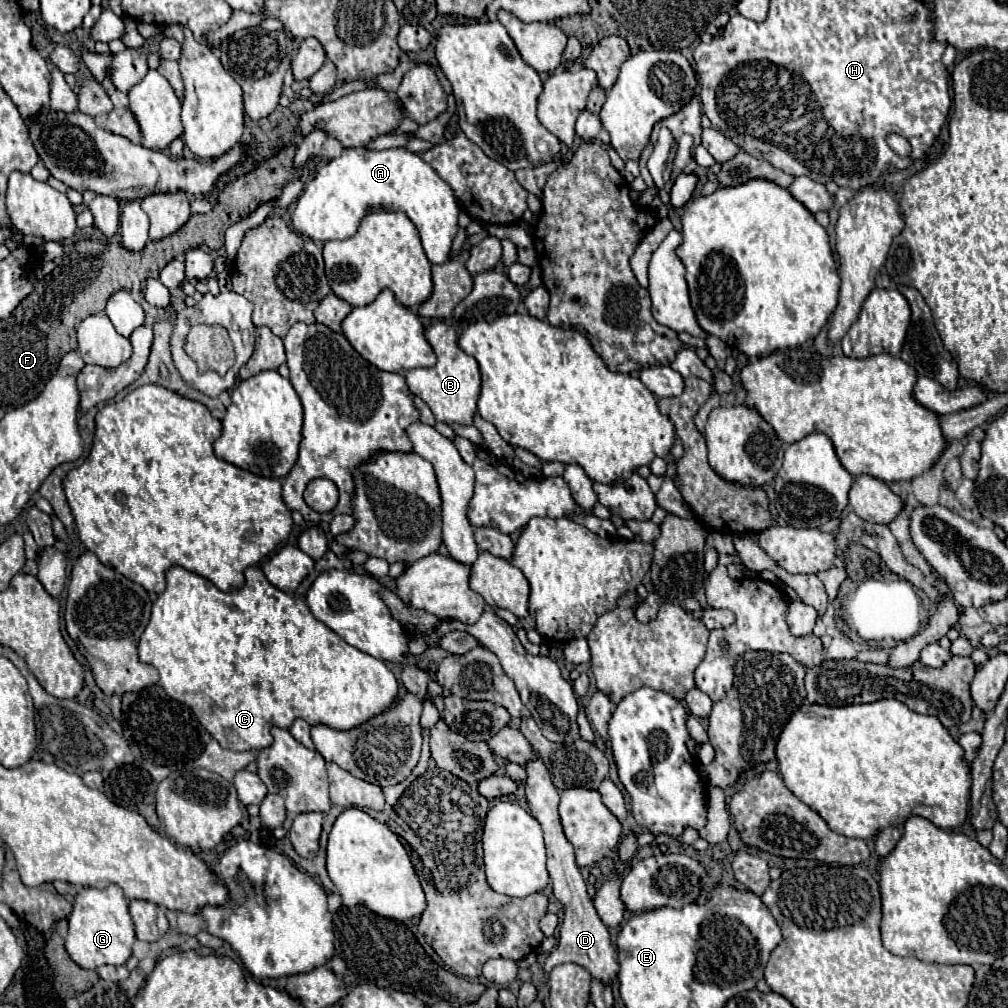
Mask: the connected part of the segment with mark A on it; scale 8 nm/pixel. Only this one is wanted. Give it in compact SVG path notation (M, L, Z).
M366 147L344 149L340 157L326 163L298 197L292 225L312 241L348 239L360 221L374 211L400 211L416 225L430 263L448 261L452 241L458 233L458 205L448 183L416 153L402 147L370 151Z

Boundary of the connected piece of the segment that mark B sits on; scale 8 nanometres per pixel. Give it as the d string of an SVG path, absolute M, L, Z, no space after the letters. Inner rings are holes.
M434 323L426 329L426 339L436 351L438 363L430 369L412 369L406 373L408 389L428 403L434 417L442 423L472 425L476 415L476 401L480 395L480 369L474 357L458 347L456 331L446 323Z

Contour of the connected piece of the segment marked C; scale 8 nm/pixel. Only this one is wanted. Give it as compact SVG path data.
M184 567L168 569L166 581L168 581L168 587L154 601L150 623L146 625L146 629L144 629L142 637L140 637L140 643L138 643L140 661L150 663L150 665L154 665L158 669L162 689L172 699L188 705L192 709L192 713L196 715L196 719L202 723L202 727L206 731L210 731L212 737L220 745L224 745L226 749L233 751L260 751L260 749L266 749L270 745L270 729L274 725L278 725L282 729L290 729L294 719L298 719L298 717L304 719L310 725L328 725L328 727L338 729L338 731L348 731L348 729L354 729L356 725L362 725L364 721L368 721L368 719L388 711L396 703L400 689L398 689L398 681L396 681L394 673L386 667L386 663L376 659L376 657L372 657L372 655L368 655L368 653L358 651L356 647L348 645L342 637L332 633L332 629L328 629L322 621L316 621L316 617L312 617L308 605L302 599L296 599L296 597L276 589L274 585L270 585L266 575L264 575L264 571L260 567L248 567L248 581L246 581L246 585L242 589L238 589L238 591L232 591L232 593L220 591L212 581L208 581L208 579L188 571Z

